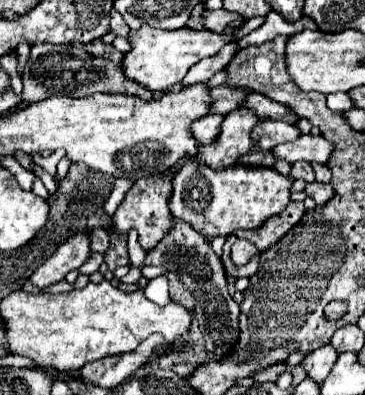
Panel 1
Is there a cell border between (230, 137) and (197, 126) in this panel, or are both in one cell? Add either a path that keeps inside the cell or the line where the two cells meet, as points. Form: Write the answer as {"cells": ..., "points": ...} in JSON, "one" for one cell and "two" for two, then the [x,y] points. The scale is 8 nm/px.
{"cells":"two","points":[[199,142],[204,145],[212,145],[212,143],[217,141],[221,133],[221,124],[223,123],[224,116]]}

